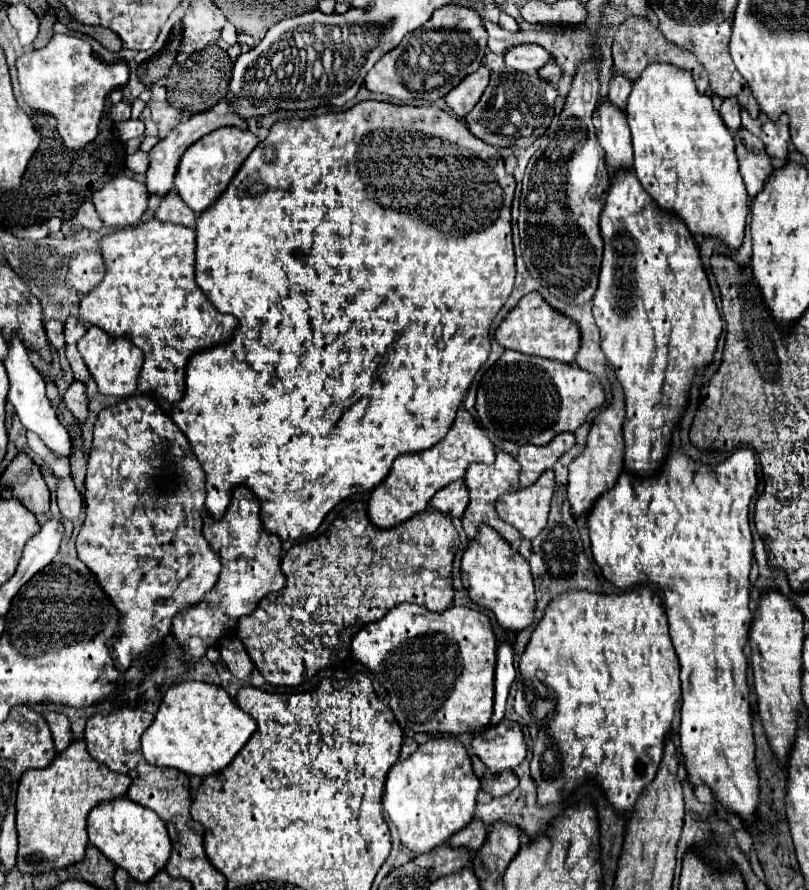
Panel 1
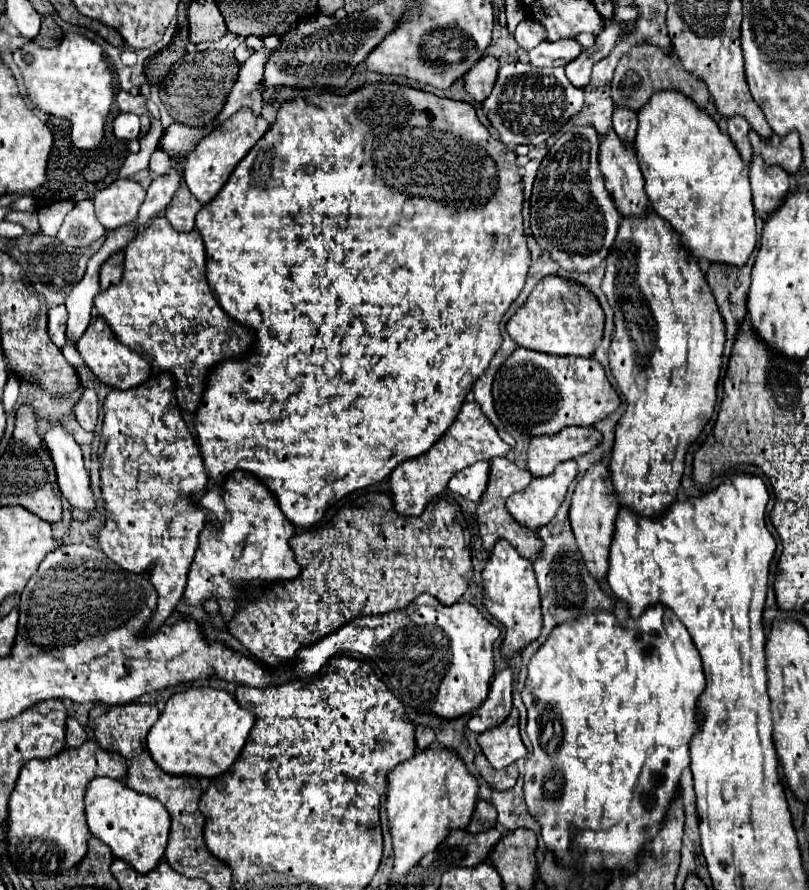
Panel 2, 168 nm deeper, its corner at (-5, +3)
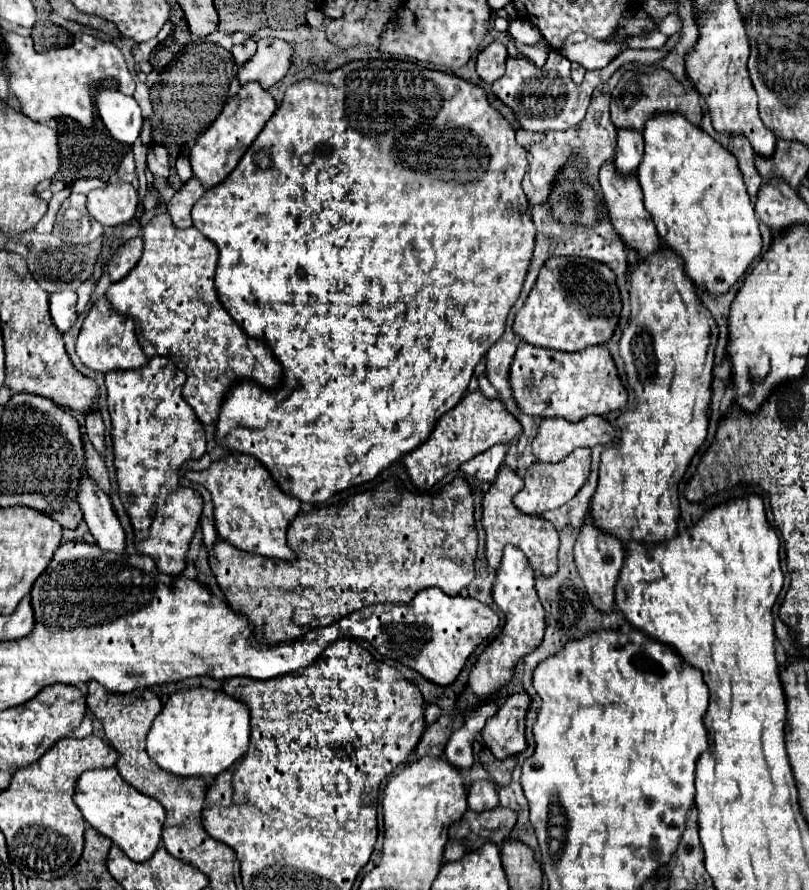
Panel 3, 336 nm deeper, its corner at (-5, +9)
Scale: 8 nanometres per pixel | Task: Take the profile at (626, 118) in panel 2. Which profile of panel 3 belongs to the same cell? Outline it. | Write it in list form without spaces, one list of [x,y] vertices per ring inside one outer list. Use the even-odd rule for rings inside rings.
[[[619,129],[615,165],[619,173],[635,173],[643,157],[643,135],[635,129]]]

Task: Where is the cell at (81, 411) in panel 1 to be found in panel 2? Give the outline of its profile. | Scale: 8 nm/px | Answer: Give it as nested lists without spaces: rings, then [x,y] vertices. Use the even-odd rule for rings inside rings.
[[[85,389],[79,403],[75,405],[75,417],[79,421],[79,425],[85,429],[85,431],[95,431],[95,425],[97,425],[97,411],[99,411],[99,405],[97,405],[97,395],[93,389]]]

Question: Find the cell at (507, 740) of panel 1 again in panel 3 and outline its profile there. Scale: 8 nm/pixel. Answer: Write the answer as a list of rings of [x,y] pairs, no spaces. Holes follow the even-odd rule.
[[[515,693],[505,699],[499,713],[483,727],[483,741],[495,759],[507,759],[525,751],[525,713],[529,707],[527,693]]]

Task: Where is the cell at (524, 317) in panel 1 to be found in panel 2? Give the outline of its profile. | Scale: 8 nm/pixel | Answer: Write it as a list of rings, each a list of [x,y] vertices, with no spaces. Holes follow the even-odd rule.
[[[559,275],[543,277],[527,301],[507,323],[511,339],[525,349],[549,353],[549,355],[577,355],[591,357],[601,345],[605,327],[605,313],[599,299],[581,283],[563,279]]]

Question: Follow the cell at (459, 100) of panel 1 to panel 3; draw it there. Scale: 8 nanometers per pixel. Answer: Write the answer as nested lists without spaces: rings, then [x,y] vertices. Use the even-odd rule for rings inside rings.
[[[493,41],[487,45],[479,55],[477,55],[477,75],[491,85],[495,79],[503,77],[505,73],[505,59],[507,59],[507,49],[503,43]]]

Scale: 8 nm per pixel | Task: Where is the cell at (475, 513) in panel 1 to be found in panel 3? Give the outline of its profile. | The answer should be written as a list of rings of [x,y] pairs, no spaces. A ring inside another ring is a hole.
[[[503,465],[495,477],[495,481],[491,483],[491,489],[483,495],[483,529],[487,535],[487,561],[493,569],[499,567],[501,563],[501,555],[503,555],[503,547],[505,545],[515,545],[519,547],[525,557],[529,559],[531,567],[541,573],[541,575],[551,575],[557,569],[557,549],[559,549],[559,535],[555,533],[555,529],[551,527],[549,521],[543,521],[537,515],[525,515],[521,513],[515,505],[513,505],[513,495],[523,487],[523,479],[509,467]]]

